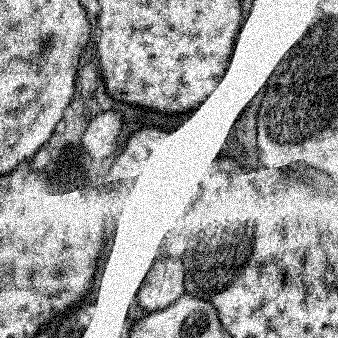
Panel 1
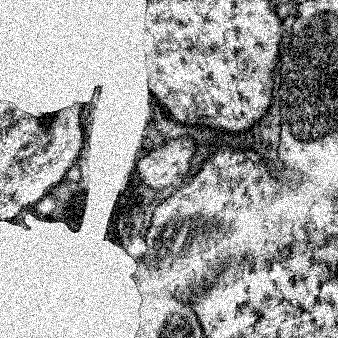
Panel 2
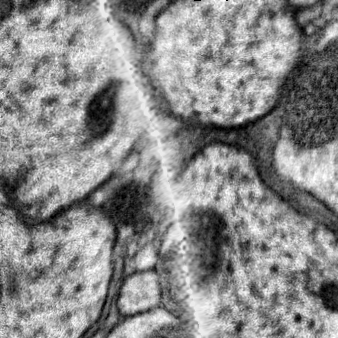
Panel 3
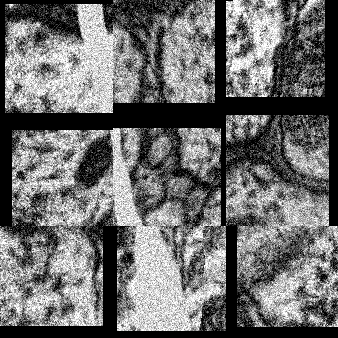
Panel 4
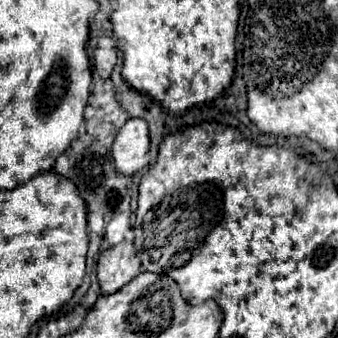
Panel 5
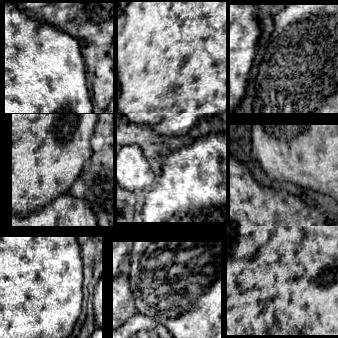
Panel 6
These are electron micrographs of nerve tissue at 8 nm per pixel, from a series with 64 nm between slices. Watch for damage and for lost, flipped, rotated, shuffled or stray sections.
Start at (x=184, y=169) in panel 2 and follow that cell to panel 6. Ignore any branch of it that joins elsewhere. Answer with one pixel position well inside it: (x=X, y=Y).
(x=130, y=167)

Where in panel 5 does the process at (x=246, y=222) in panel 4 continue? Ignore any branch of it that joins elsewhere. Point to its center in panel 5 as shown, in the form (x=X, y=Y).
(x=267, y=247)

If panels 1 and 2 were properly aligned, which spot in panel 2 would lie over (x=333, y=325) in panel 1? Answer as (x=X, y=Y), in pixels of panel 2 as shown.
(x=325, y=297)

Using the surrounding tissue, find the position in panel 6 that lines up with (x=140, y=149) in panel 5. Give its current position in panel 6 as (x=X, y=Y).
(x=142, y=167)

